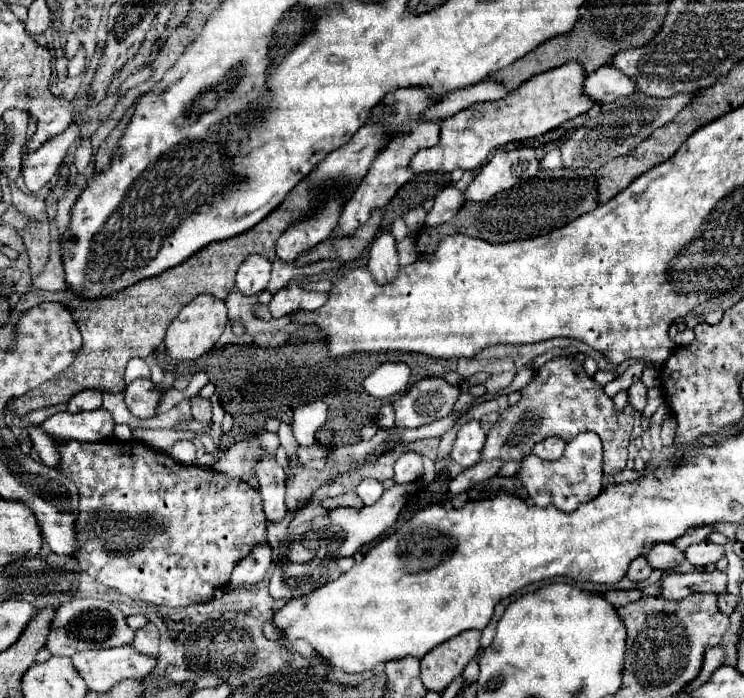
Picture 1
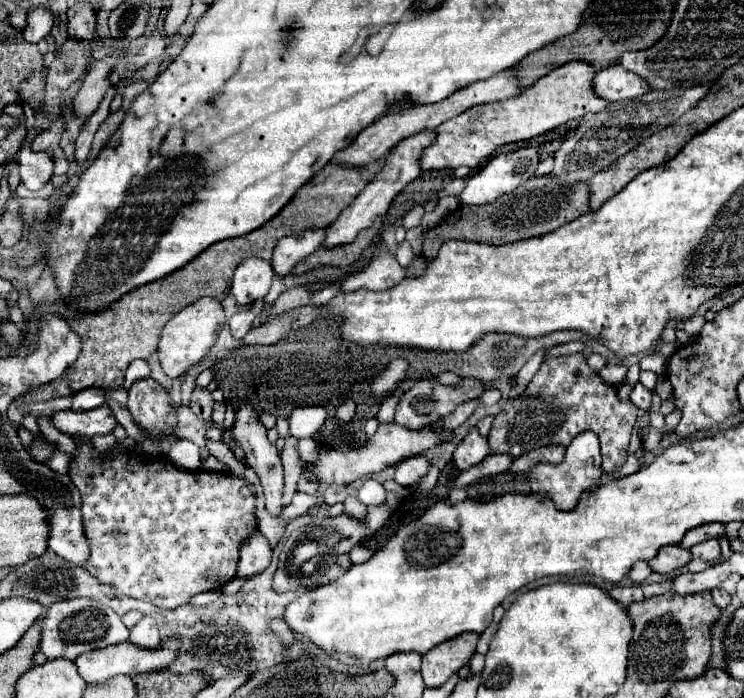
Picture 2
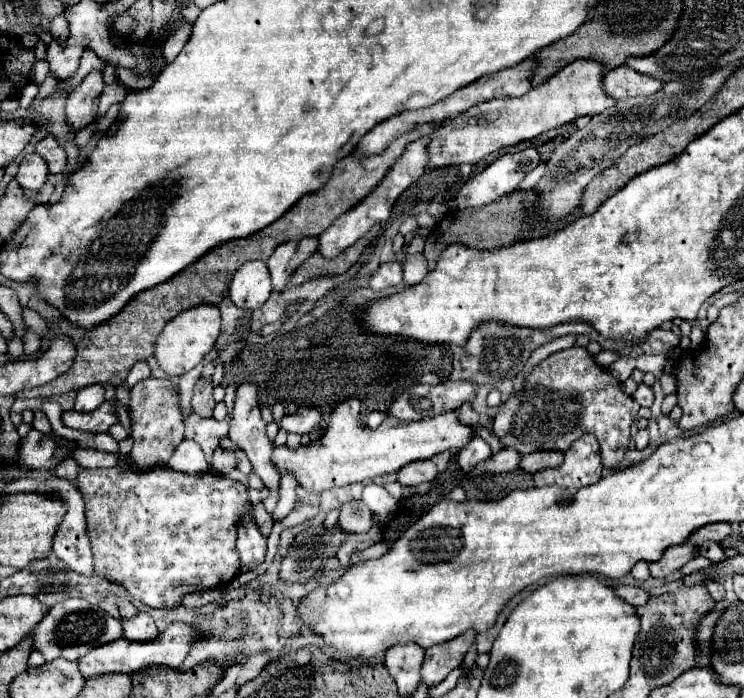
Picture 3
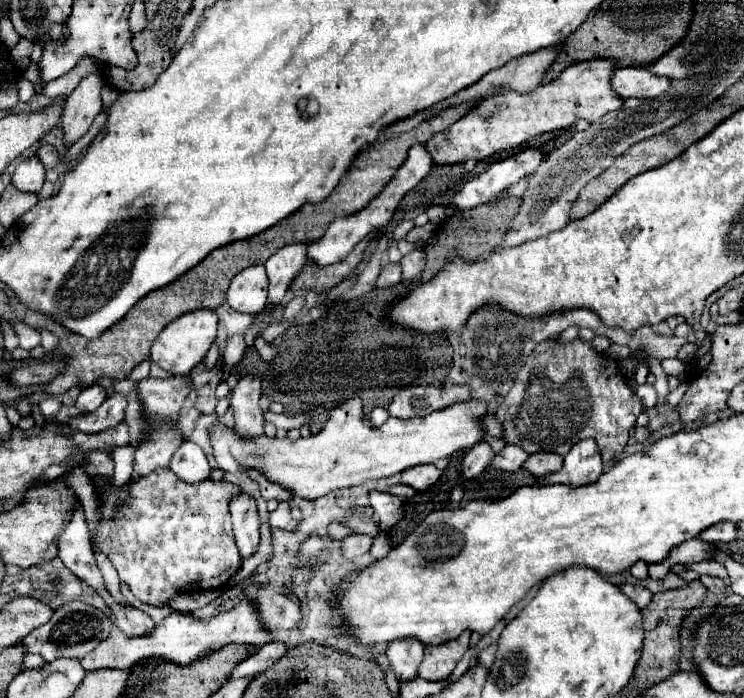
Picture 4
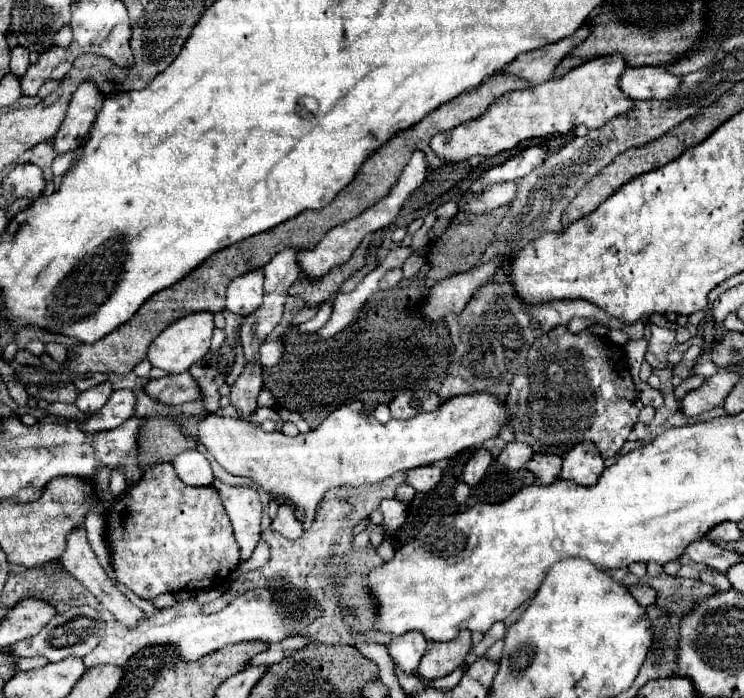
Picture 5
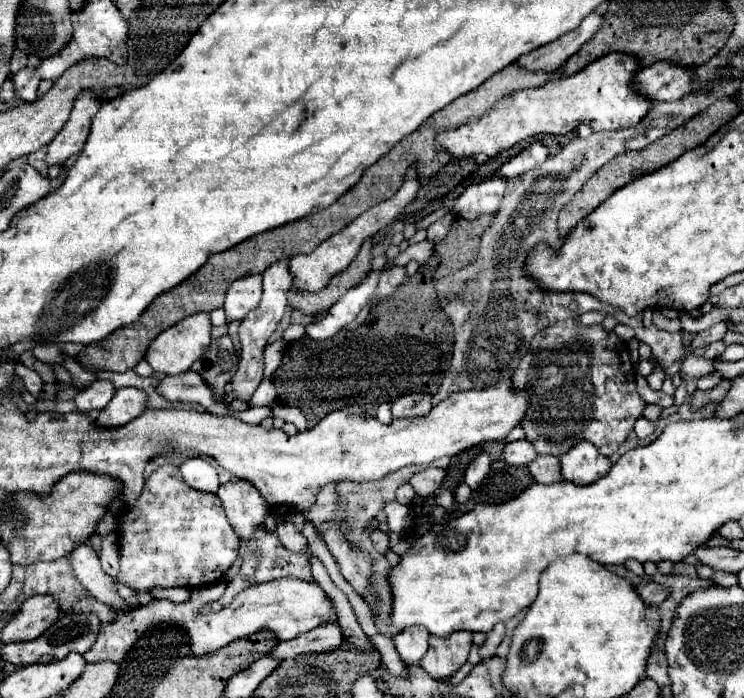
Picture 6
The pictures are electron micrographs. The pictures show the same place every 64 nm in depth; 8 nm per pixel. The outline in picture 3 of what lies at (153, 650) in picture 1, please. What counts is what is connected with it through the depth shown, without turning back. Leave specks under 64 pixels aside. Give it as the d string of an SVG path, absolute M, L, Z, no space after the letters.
M138 614L132 620L122 620L124 638L134 642L150 642L158 636L158 628L148 614Z

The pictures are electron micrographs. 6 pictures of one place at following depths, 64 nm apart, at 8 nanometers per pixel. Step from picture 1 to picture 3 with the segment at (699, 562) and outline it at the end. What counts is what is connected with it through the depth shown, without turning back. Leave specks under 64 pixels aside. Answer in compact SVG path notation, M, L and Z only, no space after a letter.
M704 542L698 550L700 550L700 556L706 556L706 558L712 560L712 562L720 562L720 560L726 558L726 556L724 556L724 550L720 548L718 542Z

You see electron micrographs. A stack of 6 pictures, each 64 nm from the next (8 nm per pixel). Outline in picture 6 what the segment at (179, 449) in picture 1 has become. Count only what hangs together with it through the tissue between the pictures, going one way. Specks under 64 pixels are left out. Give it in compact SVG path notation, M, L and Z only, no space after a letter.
M200 457L187 459L179 466L182 478L195 490L216 494L220 486L218 474L210 463Z

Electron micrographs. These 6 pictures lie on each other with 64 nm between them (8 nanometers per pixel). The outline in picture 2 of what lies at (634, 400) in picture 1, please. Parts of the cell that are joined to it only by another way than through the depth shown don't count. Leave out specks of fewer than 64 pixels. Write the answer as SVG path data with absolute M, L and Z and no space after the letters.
M638 382L638 384L634 384L634 390L632 390L632 394L630 394L630 400L636 404L636 408L648 410L650 404L652 404L652 392Z

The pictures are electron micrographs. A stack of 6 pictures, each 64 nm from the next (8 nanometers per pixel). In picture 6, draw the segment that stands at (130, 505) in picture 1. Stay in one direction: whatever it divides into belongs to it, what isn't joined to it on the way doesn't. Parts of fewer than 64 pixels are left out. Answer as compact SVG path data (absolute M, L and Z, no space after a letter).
M174 464L160 466L144 484L142 494L134 506L126 506L118 522L118 552L120 552L120 572L118 582L130 586L134 592L150 592L152 588L200 588L218 584L224 580L228 568L238 558L240 540L230 526L220 498L216 494L200 492L188 488L180 478L180 470Z

